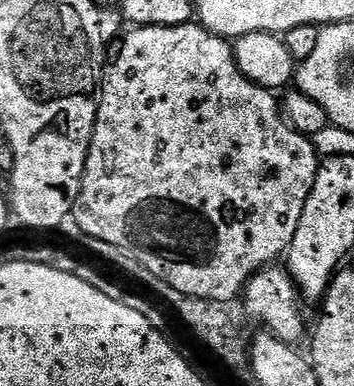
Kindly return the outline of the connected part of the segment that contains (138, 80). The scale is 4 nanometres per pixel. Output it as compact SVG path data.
M190 22L188 24L180 24L179 26L155 26L154 24L146 24L144 26L133 26L128 29L130 32L114 46L108 49L107 59L103 64L101 73L101 82L99 85L99 99L97 102L97 121L93 127L93 137L89 143L89 153L87 154L87 162L85 163L85 173L81 179L81 193L77 199L75 209L75 221L77 220L77 228L81 231L82 237L90 236L91 238L99 238L99 242L111 242L111 246L119 246L123 250L127 250L137 261L147 270L151 270L154 281L160 282L166 288L174 288L179 290L179 294L191 294L191 298L207 298L211 302L219 302L228 305L229 300L233 300L244 293L245 288L249 285L249 279L252 278L262 268L268 268L274 262L288 253L291 242L295 238L295 230L299 230L299 218L303 218L303 206L307 206L307 198L311 194L311 190L315 186L315 178L317 177L317 169L319 167L319 153L316 143L310 137L303 135L302 132L296 132L292 124L285 119L283 115L282 105L276 100L274 93L267 88L260 88L258 84L252 84L243 73L239 70L239 66L235 62L235 54L233 53L232 43L224 36L216 36L213 32L202 28L200 23Z

